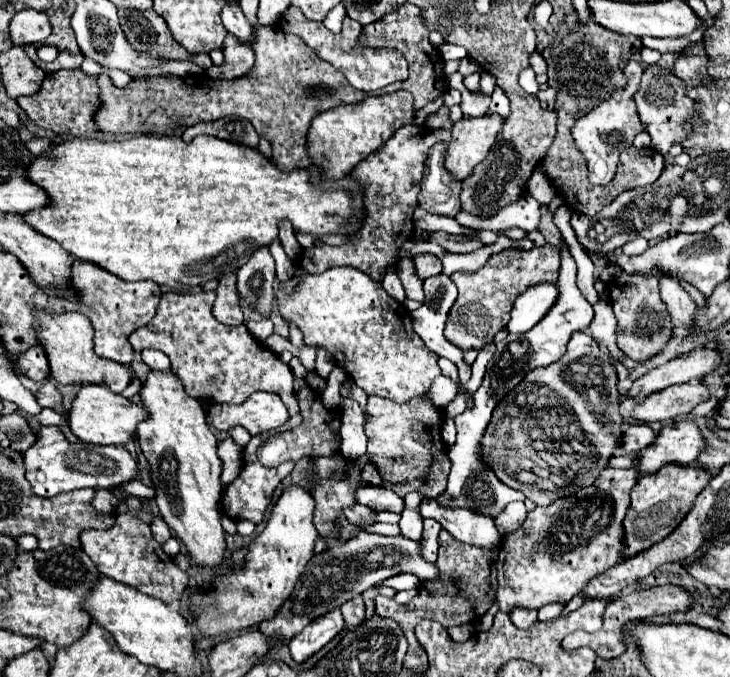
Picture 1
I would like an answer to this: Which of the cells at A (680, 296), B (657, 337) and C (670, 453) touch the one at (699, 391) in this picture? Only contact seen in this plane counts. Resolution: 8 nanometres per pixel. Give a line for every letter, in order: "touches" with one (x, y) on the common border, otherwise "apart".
A: apart
B: apart
C: touches (673, 419)

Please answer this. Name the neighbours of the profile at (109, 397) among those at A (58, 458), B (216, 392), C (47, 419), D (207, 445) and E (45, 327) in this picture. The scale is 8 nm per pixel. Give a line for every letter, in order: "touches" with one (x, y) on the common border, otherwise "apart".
A: touches (102, 443)
B: apart
C: touches (70, 429)
D: touches (143, 419)
E: touches (103, 386)

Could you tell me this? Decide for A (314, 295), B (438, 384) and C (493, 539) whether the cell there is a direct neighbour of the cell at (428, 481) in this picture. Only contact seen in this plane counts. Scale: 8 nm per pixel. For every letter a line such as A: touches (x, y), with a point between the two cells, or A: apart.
A: touches (394, 400)
B: touches (434, 404)
C: touches (430, 497)

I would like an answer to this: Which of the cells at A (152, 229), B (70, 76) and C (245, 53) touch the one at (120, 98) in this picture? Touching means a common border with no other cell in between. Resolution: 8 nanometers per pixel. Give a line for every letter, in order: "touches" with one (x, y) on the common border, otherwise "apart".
A: touches (287, 171)
B: touches (98, 105)
C: touches (235, 78)

